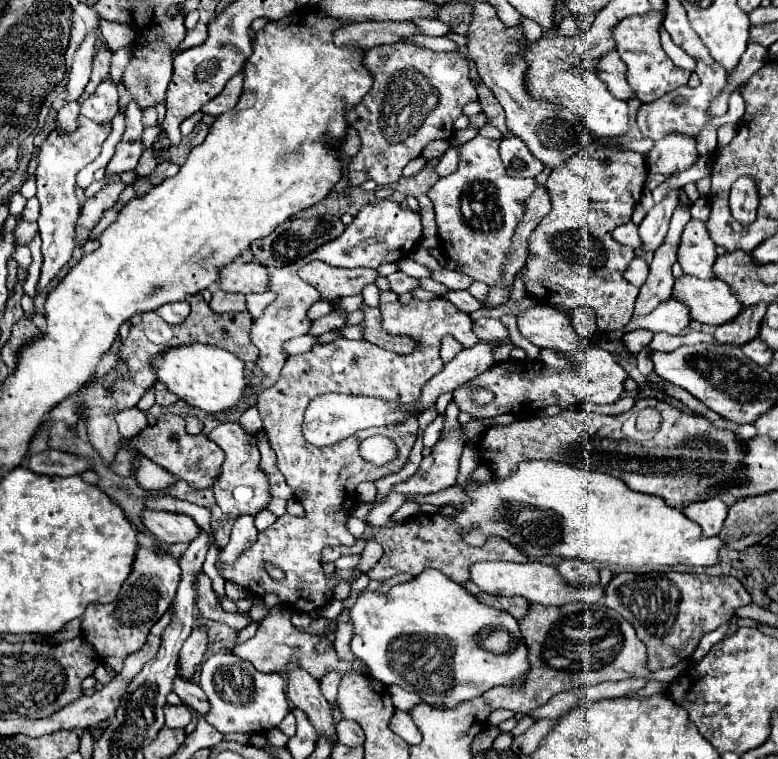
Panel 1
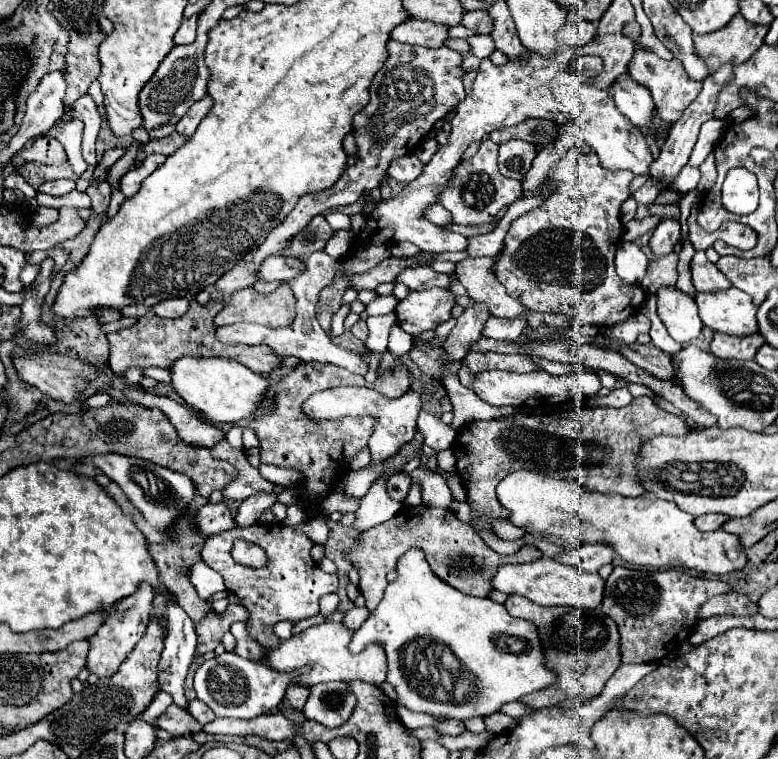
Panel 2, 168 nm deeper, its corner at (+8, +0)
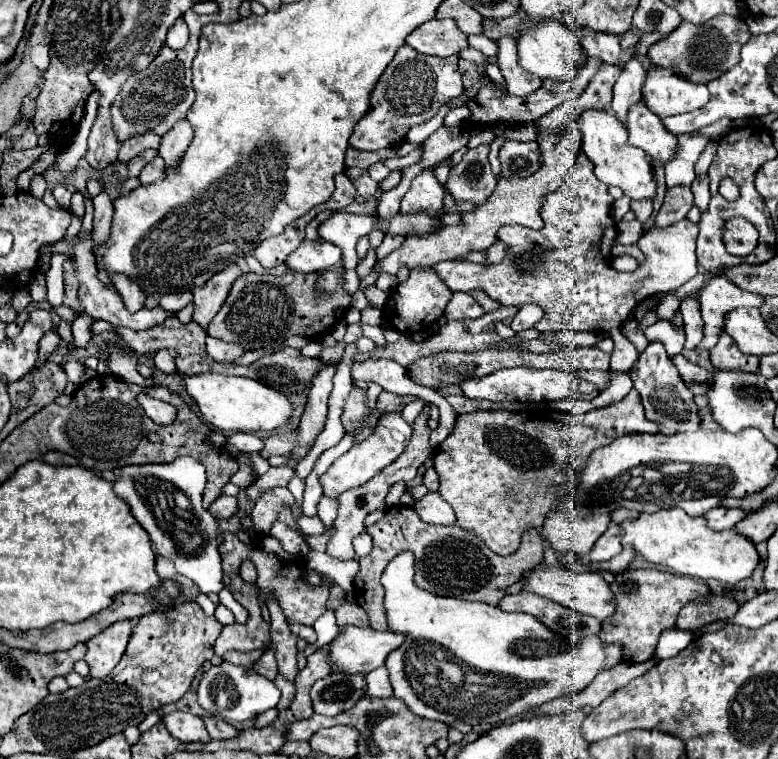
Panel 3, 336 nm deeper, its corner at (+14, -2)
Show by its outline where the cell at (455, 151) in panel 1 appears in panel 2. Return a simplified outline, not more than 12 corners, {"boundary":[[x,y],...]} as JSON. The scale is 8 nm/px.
{"boundary":[[414,154],[392,160],[386,174],[410,182],[422,172]]}

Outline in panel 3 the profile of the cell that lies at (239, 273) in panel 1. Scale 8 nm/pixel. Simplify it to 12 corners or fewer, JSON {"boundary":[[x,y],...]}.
{"boundary":[[304,240],[284,260],[290,272],[320,272],[342,260],[338,246]]}

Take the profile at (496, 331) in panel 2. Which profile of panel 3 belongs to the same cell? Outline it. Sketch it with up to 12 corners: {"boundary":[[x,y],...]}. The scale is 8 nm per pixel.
{"boundary":[[528,304],[510,322],[516,334],[542,318],[542,308]]}

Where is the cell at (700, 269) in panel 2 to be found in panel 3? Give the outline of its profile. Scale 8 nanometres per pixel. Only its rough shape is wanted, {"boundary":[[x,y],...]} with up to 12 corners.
{"boundary":[[726,278],[700,288],[704,340],[718,342],[724,316],[740,306],[758,308],[762,296],[740,290]]}

